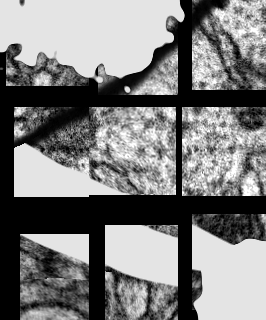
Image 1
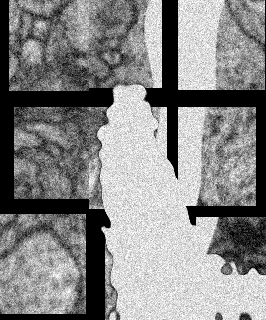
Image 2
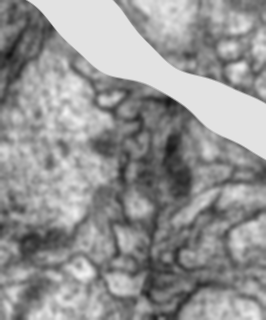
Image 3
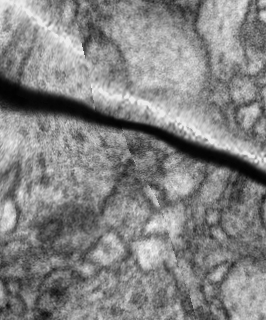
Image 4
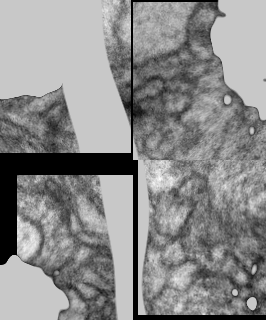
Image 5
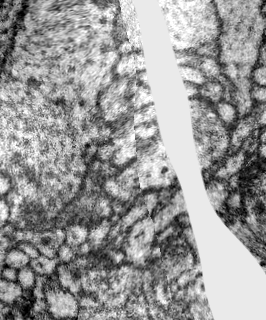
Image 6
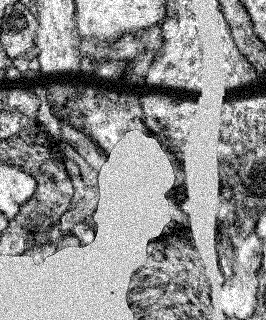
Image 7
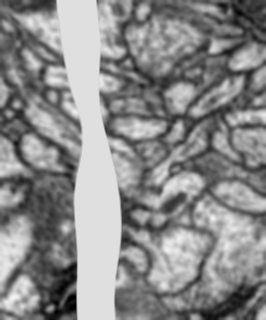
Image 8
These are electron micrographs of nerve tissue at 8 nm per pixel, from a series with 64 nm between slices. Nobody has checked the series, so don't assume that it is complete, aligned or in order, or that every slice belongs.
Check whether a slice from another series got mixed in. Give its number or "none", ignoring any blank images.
8

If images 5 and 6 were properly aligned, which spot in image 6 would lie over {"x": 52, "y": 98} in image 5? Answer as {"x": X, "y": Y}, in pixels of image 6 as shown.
{"x": 236, "y": 98}

